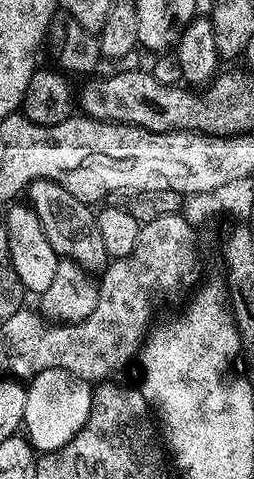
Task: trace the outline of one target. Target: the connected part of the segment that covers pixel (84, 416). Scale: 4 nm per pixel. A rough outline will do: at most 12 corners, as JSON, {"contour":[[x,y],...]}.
{"contour":[[70,376],[26,383],[22,429],[59,450],[89,420],[92,387]]}

